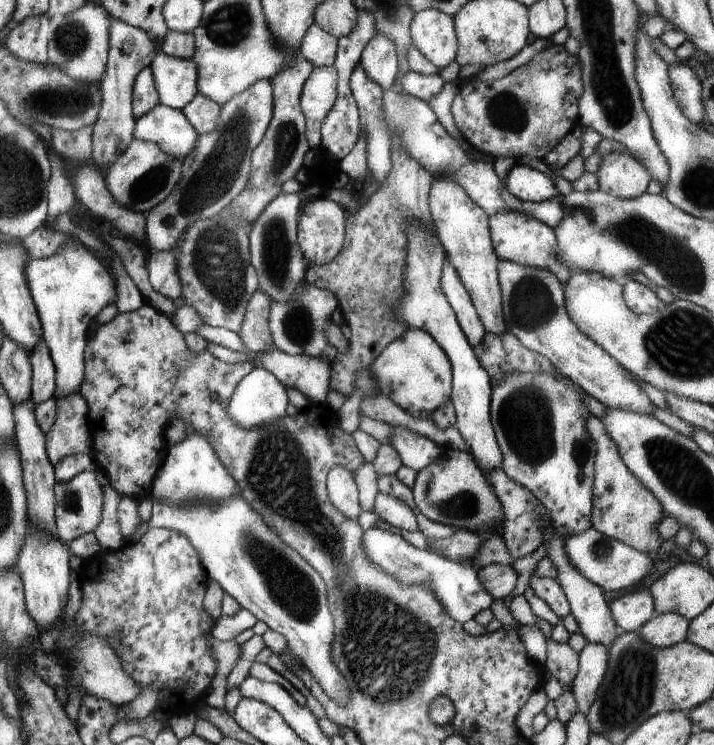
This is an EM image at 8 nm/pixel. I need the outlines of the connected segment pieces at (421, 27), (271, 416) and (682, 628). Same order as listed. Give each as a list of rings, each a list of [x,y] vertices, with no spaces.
[[[421,10],[413,16],[411,26],[411,44],[437,68],[437,72],[445,70],[457,56],[457,34],[455,22],[451,16],[439,10]]]
[[[253,368],[233,390],[233,396],[229,400],[227,406],[227,414],[229,418],[243,430],[253,430],[253,428],[261,428],[269,422],[277,422],[279,418],[287,416],[285,410],[289,406],[289,398],[287,398],[287,388],[267,370],[263,368]]]
[[[655,614],[635,634],[655,648],[671,648],[687,640],[687,628],[689,620],[679,614]]]

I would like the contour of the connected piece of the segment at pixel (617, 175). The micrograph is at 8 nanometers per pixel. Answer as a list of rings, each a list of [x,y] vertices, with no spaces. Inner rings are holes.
[[[617,150],[603,154],[595,176],[599,180],[599,192],[611,194],[619,200],[631,200],[645,194],[653,180],[635,156]]]

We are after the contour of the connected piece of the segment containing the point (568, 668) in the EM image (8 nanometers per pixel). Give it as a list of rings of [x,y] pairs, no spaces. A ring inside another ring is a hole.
[[[547,622],[537,624],[543,636],[547,638],[547,650],[545,650],[545,672],[549,678],[557,678],[563,690],[569,690],[577,672],[579,672],[579,656],[567,646],[567,644],[557,644],[551,640],[551,626]]]

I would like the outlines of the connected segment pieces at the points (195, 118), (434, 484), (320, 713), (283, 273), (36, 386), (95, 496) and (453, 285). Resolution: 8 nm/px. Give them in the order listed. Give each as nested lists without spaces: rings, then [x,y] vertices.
[[[195,96],[181,112],[189,118],[189,122],[195,128],[195,132],[201,138],[201,136],[207,136],[213,130],[217,130],[221,106],[211,102],[211,100],[207,100],[207,98],[203,98],[203,96]]]
[[[445,450],[435,462],[431,462],[431,466],[417,472],[411,494],[417,504],[417,512],[437,524],[475,532],[481,538],[501,534],[505,522],[503,506],[493,490],[493,484],[485,478],[475,458],[467,452]]]
[[[263,648],[255,658],[253,658],[253,662],[257,662],[257,664],[267,664],[267,666],[271,666],[277,674],[281,674],[281,676],[285,676],[303,696],[307,696],[307,706],[311,708],[311,712],[317,716],[317,720],[321,720],[321,722],[327,722],[327,712],[325,712],[325,708],[323,708],[323,704],[313,696],[313,692],[281,662],[281,658],[279,658],[279,654],[275,654],[275,652],[271,652],[269,648]]]
[[[305,186],[297,194],[285,194],[277,196],[265,206],[265,212],[257,222],[253,224],[253,230],[249,230],[249,252],[251,252],[251,264],[257,270],[259,288],[271,296],[273,302],[283,302],[291,296],[291,290],[295,290],[303,280],[307,272],[307,260],[303,258],[299,244],[297,244],[297,222],[301,216],[301,200],[305,196],[321,196],[325,194],[319,186]]]
[[[41,336],[35,348],[29,352],[31,360],[31,398],[35,404],[43,404],[45,400],[51,400],[57,390],[57,368],[53,364],[49,344]]]
[[[81,472],[67,482],[55,482],[53,492],[57,500],[55,502],[55,524],[57,524],[57,534],[61,536],[59,540],[63,544],[69,544],[69,540],[95,530],[95,526],[101,520],[101,508],[103,508],[103,490],[101,490],[101,484],[95,472]]]
[[[445,254],[445,260],[443,260],[443,270],[441,270],[441,290],[447,298],[447,302],[451,304],[453,312],[457,314],[457,320],[459,320],[459,326],[463,328],[467,340],[471,342],[471,346],[479,344],[481,338],[485,336],[485,328],[477,316],[477,310],[471,302],[471,296],[467,292],[467,288],[463,286],[463,282],[459,280],[459,274],[457,270],[453,268],[451,260],[447,258]]]

